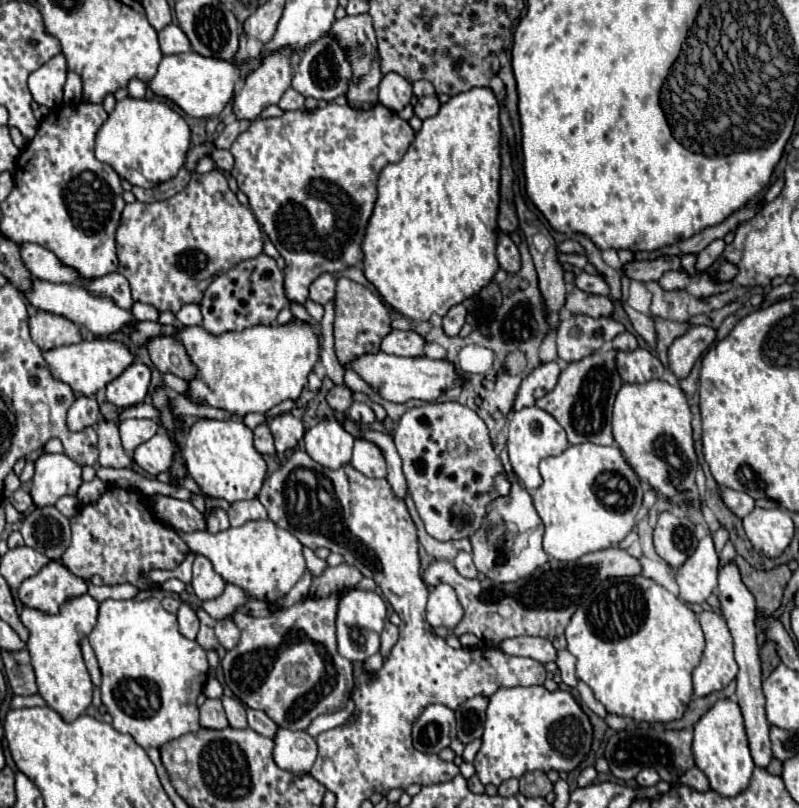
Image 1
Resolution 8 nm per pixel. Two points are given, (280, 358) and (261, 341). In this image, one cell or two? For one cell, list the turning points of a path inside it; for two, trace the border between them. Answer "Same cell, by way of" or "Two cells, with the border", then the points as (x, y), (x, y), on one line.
Same cell, by way of (273, 348)

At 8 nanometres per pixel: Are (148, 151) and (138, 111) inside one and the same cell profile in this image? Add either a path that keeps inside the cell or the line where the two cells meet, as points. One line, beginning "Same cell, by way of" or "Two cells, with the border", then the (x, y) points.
Same cell, by way of (135, 133)

